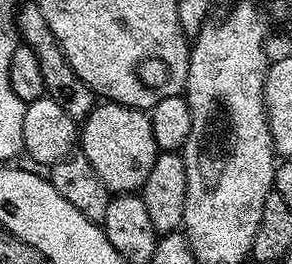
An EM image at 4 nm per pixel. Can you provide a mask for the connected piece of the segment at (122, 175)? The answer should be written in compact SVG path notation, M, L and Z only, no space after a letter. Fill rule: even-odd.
M112 103L98 104L85 118L79 129L79 151L89 160L91 167L95 167L95 175L103 179L103 183L113 195L140 191L147 183L147 175L151 172L151 167L155 167L155 159L159 152L155 135L151 131L149 113Z

